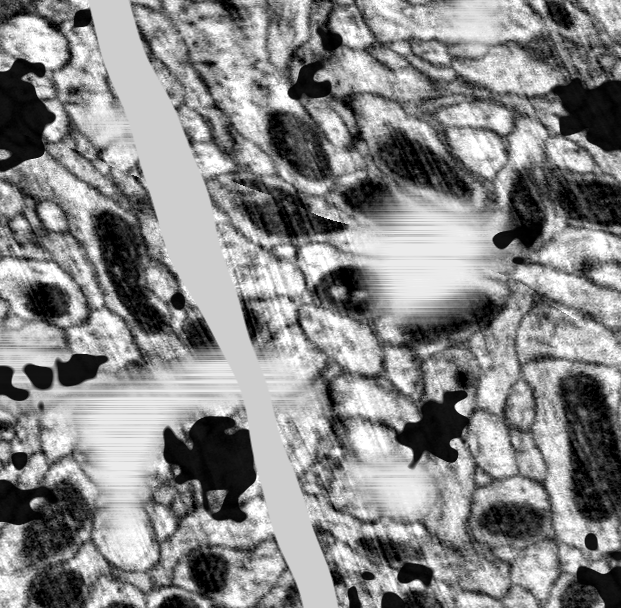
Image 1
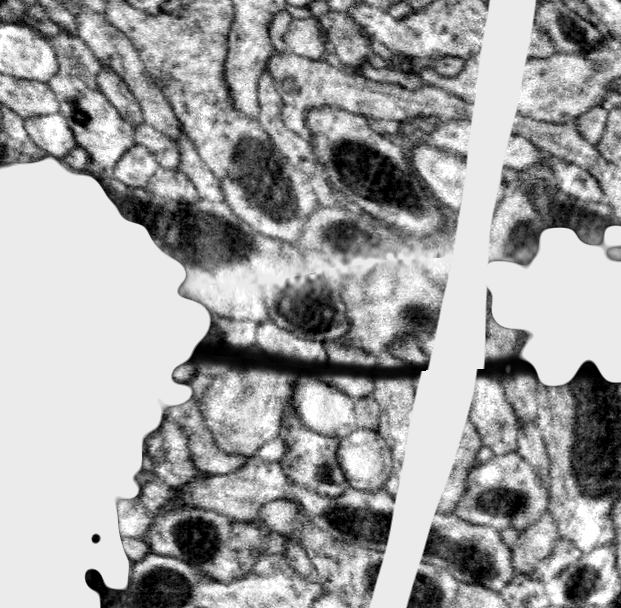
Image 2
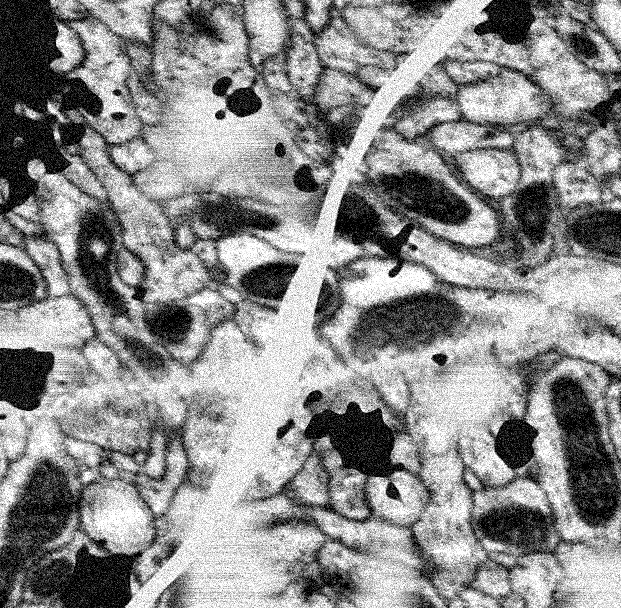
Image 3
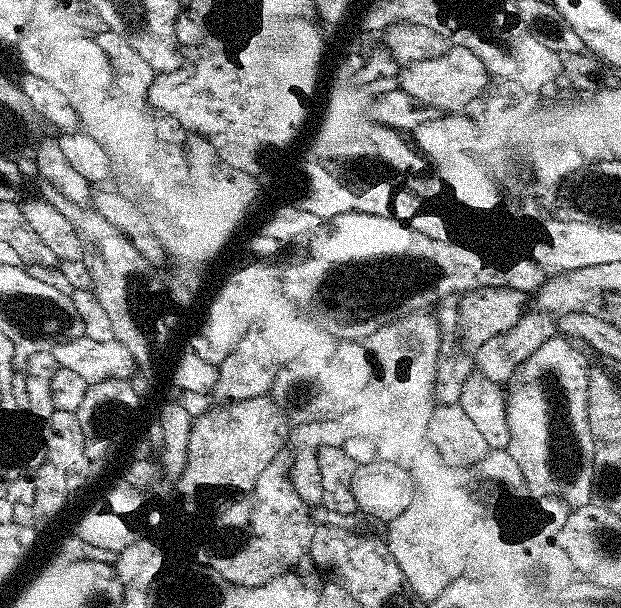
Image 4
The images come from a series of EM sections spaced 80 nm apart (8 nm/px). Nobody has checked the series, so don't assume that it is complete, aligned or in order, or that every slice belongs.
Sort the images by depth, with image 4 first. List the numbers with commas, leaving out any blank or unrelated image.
4, 3, 1, 2

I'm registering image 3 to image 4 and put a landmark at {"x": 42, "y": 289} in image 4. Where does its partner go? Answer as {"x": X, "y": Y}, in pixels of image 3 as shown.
{"x": 3, "y": 253}

